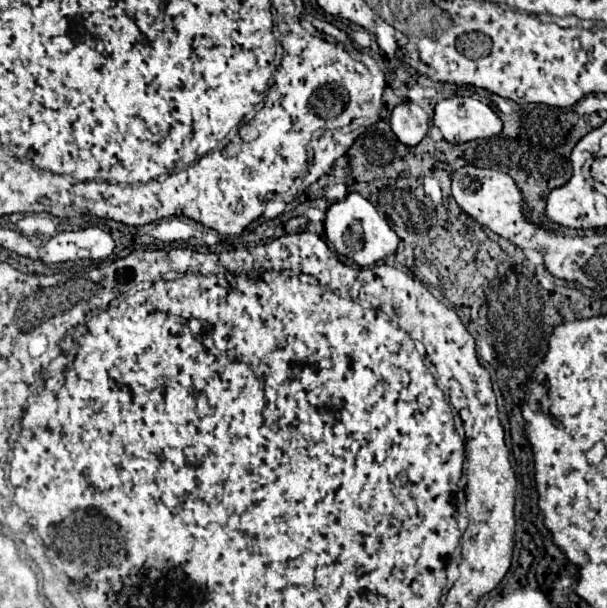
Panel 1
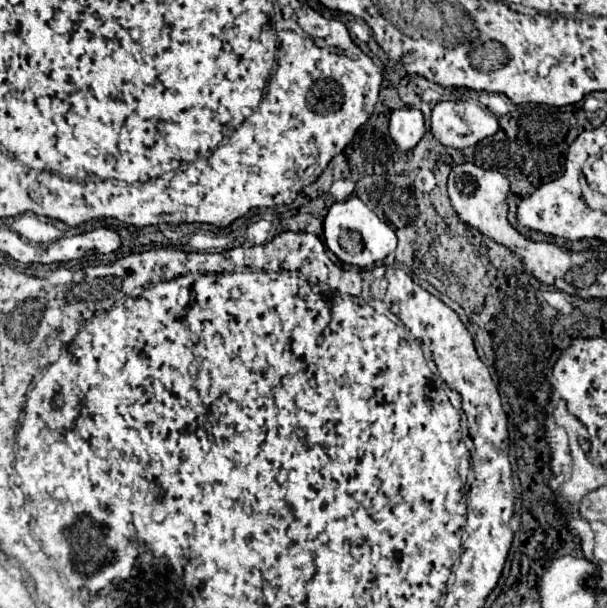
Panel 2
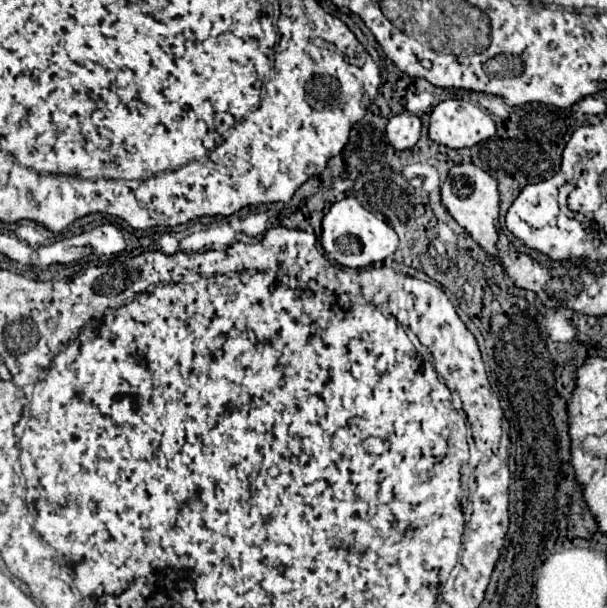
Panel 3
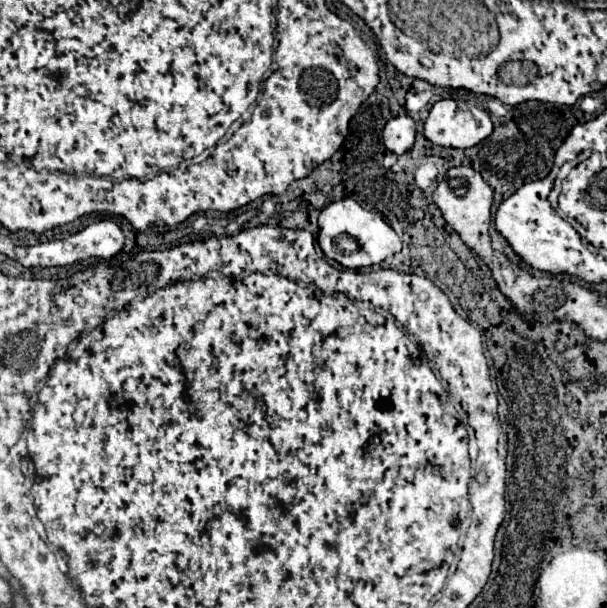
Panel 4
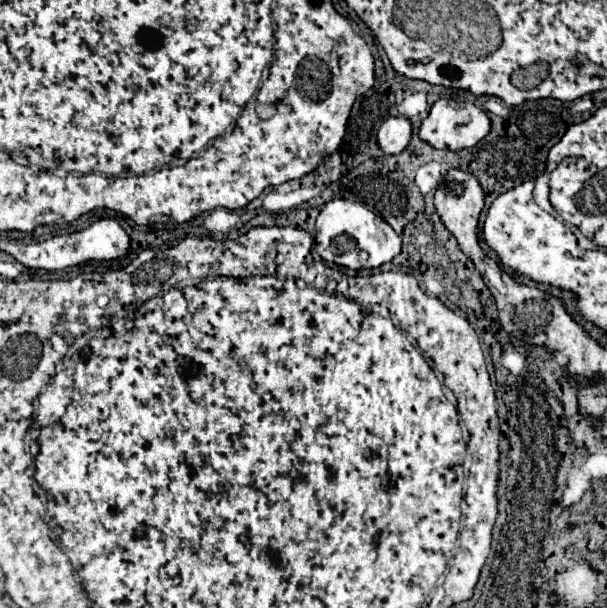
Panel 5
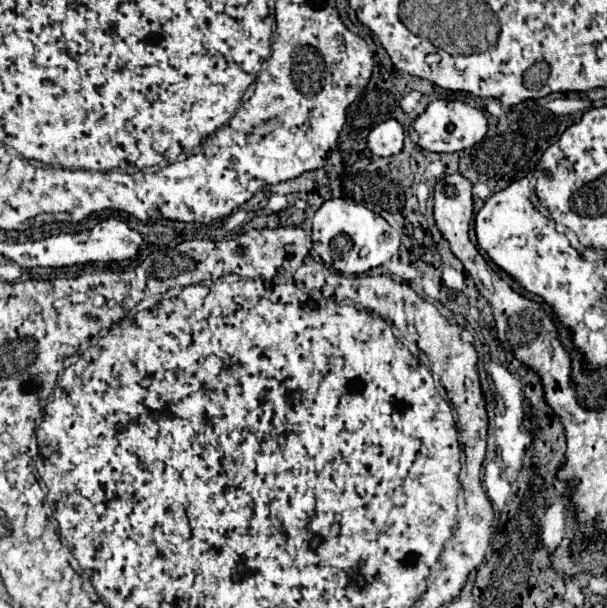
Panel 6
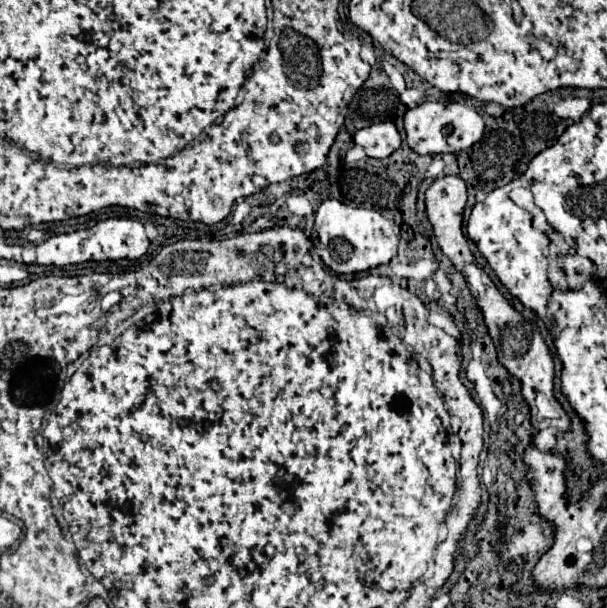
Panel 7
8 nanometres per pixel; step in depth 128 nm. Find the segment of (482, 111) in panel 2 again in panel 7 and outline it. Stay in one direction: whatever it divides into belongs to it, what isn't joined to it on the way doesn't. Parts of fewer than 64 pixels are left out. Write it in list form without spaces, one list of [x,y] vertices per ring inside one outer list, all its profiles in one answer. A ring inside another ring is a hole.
[[[424,102],[404,114],[404,130],[406,142],[416,154],[444,154],[444,152],[460,152],[476,144],[484,134],[484,120],[474,108],[466,104]]]

